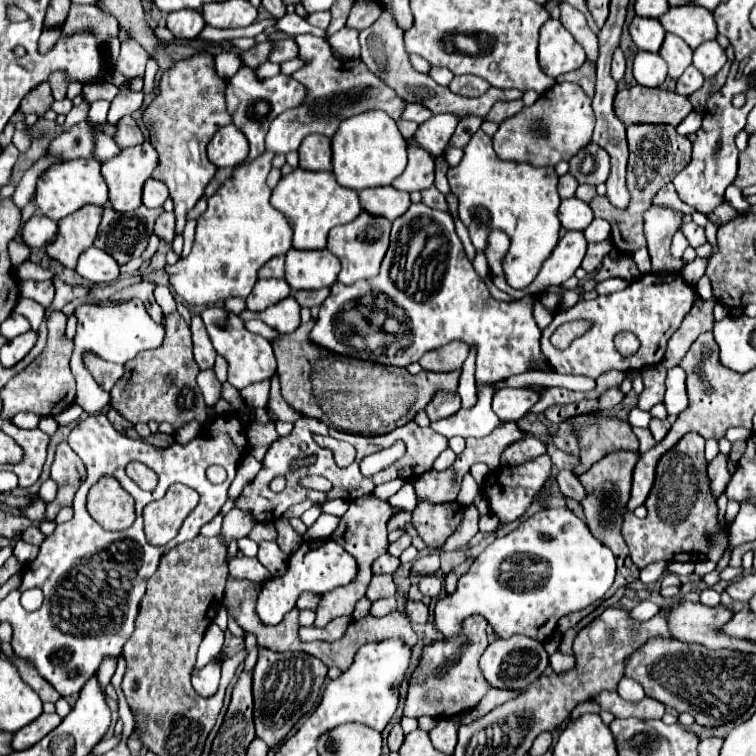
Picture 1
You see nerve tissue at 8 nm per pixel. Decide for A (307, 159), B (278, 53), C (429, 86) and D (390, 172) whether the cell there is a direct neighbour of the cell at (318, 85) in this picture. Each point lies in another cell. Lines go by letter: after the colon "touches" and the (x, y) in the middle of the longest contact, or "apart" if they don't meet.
A: touches (311, 134)
B: touches (296, 45)
C: touches (382, 81)
D: touches (362, 113)

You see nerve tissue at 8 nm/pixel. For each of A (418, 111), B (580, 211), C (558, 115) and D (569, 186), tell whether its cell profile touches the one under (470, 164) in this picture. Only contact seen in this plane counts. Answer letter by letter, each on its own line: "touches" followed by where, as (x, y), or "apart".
A: apart
B: touches (557, 214)
C: touches (515, 160)
D: touches (557, 189)

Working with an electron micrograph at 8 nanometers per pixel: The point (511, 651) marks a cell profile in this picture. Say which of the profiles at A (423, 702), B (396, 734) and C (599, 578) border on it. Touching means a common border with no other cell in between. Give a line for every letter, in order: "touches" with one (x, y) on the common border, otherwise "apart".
A: touches (479, 667)
B: apart
C: touches (524, 636)

